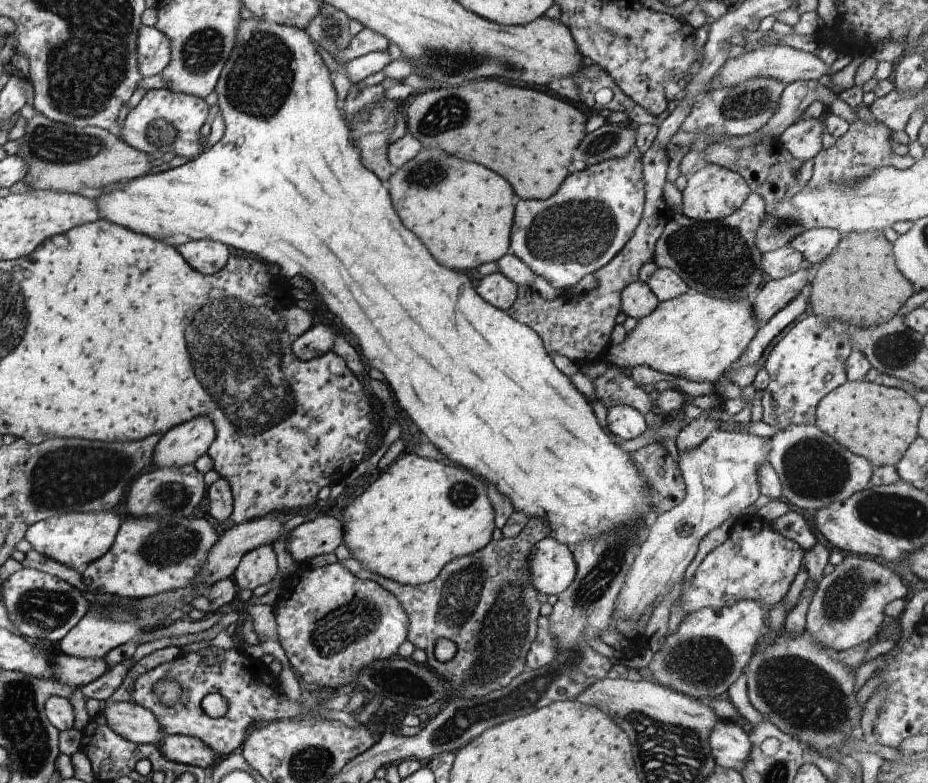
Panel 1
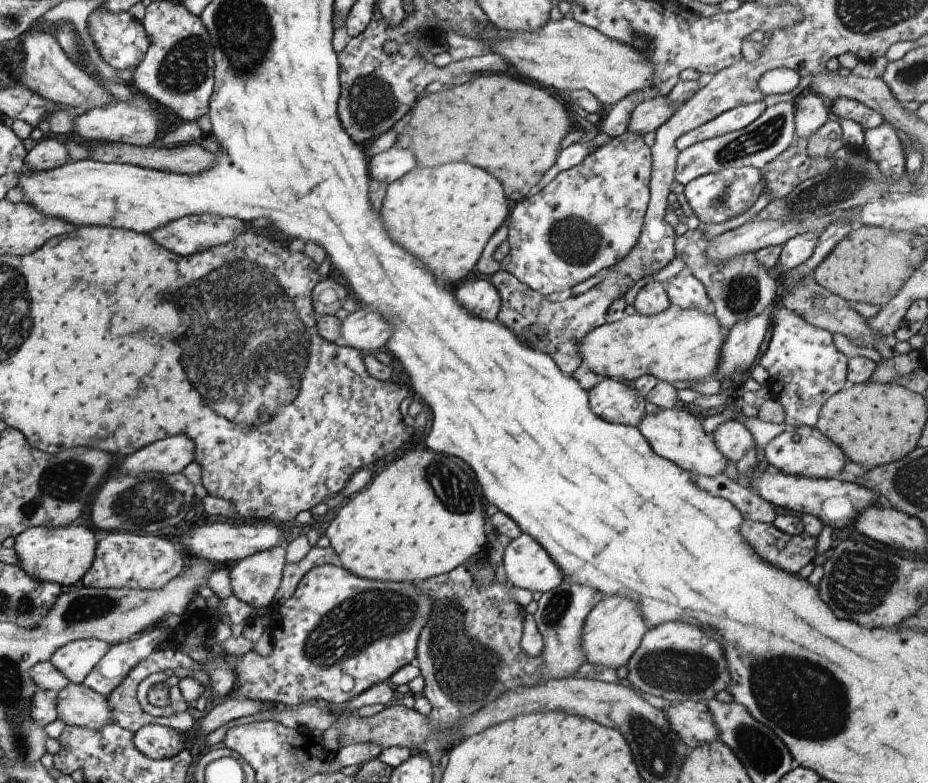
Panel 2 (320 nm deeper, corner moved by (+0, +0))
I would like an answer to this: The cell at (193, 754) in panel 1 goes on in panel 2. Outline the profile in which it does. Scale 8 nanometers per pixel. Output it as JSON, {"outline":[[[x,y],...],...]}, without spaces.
{"outline":[[[147,724],[135,734],[136,747],[151,759],[169,759],[186,744],[186,737],[166,725]]]}

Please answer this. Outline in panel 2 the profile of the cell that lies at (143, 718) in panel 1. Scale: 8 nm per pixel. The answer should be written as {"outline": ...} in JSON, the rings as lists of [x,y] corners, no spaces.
{"outline":[[[70,683],[54,693],[57,718],[66,725],[98,730],[113,722],[113,709],[108,698],[85,684]]]}

